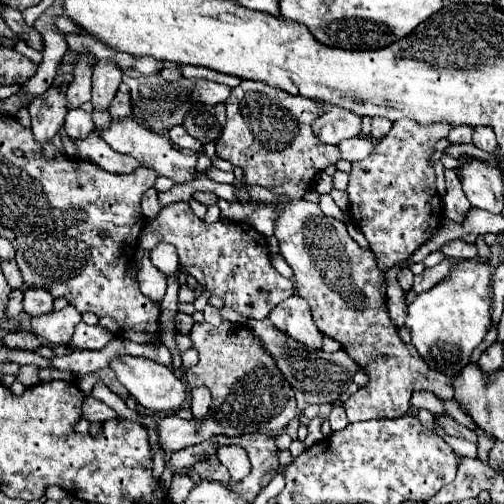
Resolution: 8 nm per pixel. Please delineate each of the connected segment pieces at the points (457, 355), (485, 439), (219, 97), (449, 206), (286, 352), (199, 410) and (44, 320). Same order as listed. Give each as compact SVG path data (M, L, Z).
M465 259L465 261L459 261L459 263L455 263L451 267L451 271L449 271L449 275L447 275L445 281L439 281L429 291L419 293L413 299L413 303L407 305L405 327L409 327L411 343L415 345L415 349L423 357L423 361L427 361L427 365L431 369L455 377L469 363L471 351L487 335L489 325L491 325L491 311L489 309L491 309L491 267L487 263L481 263L479 259L469 259L469 261Z
M477 427L475 433L477 433L477 437L479 437L479 441L477 441L477 445L479 445L479 455L477 455L477 459L483 461L483 463L487 463L487 453L493 449L493 445L495 445L495 437L485 435L485 431L479 429L479 427Z
M145 75L145 77L123 77L131 91L131 107L133 107L133 119L147 127L149 131L165 135L171 127L183 125L183 119L187 111L191 109L191 103L207 103L217 105L223 103L229 97L231 87L223 83L215 83L209 79L187 79L179 77L177 81L165 81L161 75Z
M445 169L445 181L447 181L447 193L443 197L445 215L451 221L463 221L467 211L471 209L471 203L467 201L465 193L463 193L463 187L461 187L461 181L457 179L455 171Z
M249 319L247 327L263 341L263 347L273 355L273 359L277 361L277 367L281 369L285 379L291 383L297 399L297 419L303 415L307 405L337 401L349 389L349 385L353 383L353 375L359 371L359 365L343 349L335 353L307 351L299 341L291 339L283 331L277 331L275 327L267 327L267 321Z
M195 387L189 391L191 395L191 411L197 419L205 417L207 411L209 411L209 405L211 405L211 393L207 391L207 387Z
M67 305L61 311L51 311L39 317L31 319L31 331L53 345L65 345L71 341L75 325L81 321L81 313L73 307Z

